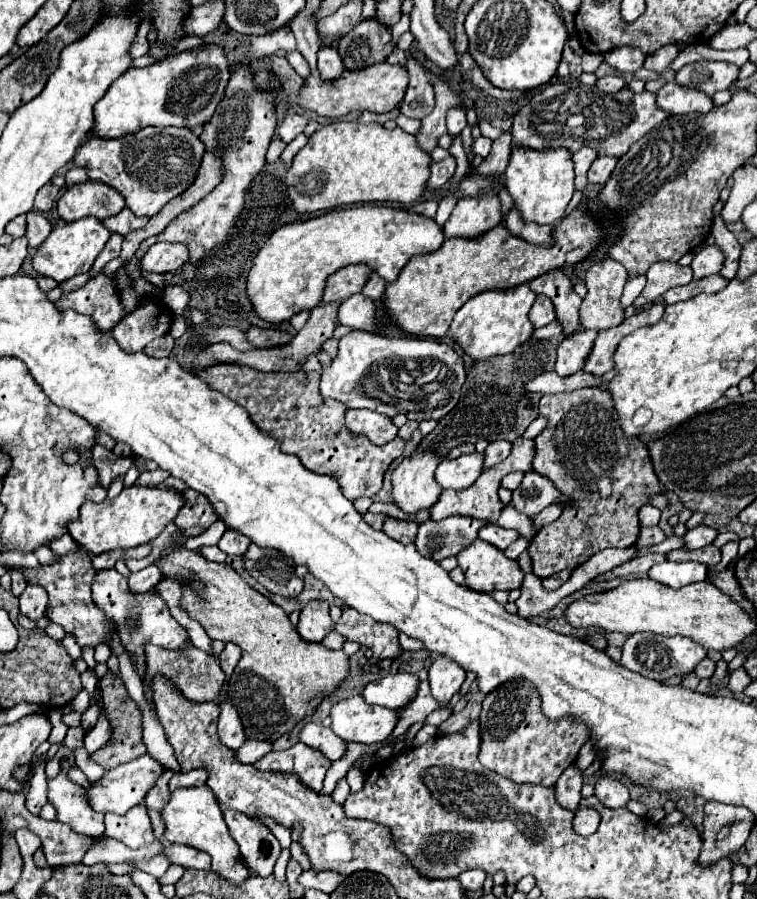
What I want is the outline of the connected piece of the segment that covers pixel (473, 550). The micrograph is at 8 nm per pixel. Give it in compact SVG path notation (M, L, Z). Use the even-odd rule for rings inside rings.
M476 539L458 555L458 567L466 575L466 585L474 591L490 593L494 589L518 589L524 573L516 561L508 559L498 547Z

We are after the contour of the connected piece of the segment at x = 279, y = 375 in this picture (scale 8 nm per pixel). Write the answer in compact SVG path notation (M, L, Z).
M222 363L202 371L198 377L206 379L210 387L216 387L216 391L222 391L234 403L246 407L250 419L280 441L284 453L298 455L302 465L314 473L334 477L342 485L344 495L352 501L358 497L374 497L382 489L382 477L388 465L400 457L406 447L402 437L396 437L380 447L366 439L366 435L352 435L344 425L346 405L320 395L320 373L316 371L264 373L252 367Z

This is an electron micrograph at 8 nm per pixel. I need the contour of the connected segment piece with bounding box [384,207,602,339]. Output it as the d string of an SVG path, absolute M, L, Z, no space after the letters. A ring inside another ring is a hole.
M582 207L574 209L554 227L554 247L534 247L532 243L522 243L522 239L514 239L504 225L498 225L494 231L482 235L478 243L446 239L438 251L412 257L406 263L398 279L386 285L384 307L390 313L392 323L402 333L442 339L454 313L474 295L482 291L512 289L550 269L576 265L600 243L600 239L600 225Z

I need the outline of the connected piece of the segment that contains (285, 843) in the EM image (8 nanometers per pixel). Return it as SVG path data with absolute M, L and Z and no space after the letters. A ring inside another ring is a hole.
M259 819L262 823L264 823L267 827L270 828L272 833L274 833L274 836L278 839L280 842L280 845L283 849L289 848L292 843L291 838L291 831L290 829L287 829L285 827L282 827L281 825L278 825L274 820L272 819Z

